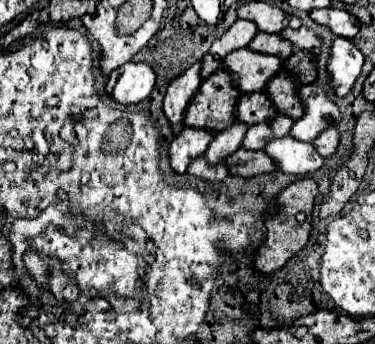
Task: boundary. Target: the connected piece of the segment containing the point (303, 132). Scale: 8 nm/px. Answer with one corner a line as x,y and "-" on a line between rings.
301,85
297,89
297,97
305,103
305,113
293,123
293,129
289,131
291,137
299,141
313,141
323,129
339,121
339,109
317,85

